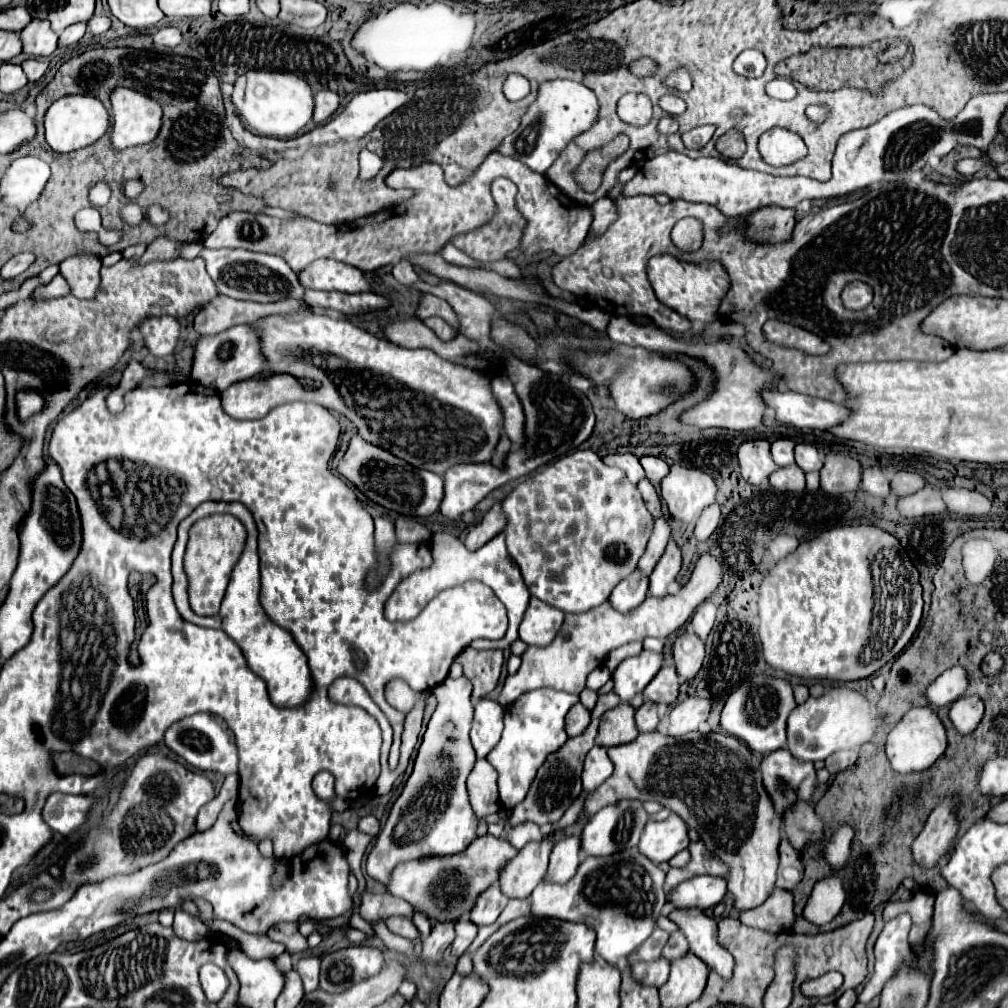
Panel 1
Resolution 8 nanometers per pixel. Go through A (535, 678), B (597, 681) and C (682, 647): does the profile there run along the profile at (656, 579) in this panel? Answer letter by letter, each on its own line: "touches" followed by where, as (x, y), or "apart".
A: touches (658, 597)
B: apart
C: apart

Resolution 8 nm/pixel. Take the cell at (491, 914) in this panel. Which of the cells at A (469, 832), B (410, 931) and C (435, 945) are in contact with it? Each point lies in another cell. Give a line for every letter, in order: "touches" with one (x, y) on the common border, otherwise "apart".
A: apart
B: apart
C: apart

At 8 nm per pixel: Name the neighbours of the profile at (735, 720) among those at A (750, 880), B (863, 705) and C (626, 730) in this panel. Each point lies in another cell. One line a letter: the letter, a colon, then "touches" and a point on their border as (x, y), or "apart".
A: touches (740, 740)
B: touches (786, 725)
C: apart

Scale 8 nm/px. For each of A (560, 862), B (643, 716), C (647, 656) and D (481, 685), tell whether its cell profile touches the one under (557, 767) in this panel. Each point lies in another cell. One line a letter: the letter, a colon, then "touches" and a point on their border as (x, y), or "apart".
A: apart
B: apart
C: touches (617, 694)
D: apart

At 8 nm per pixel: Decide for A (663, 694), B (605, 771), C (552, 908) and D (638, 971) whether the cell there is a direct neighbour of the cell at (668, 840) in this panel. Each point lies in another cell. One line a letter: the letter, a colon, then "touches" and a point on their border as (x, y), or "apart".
A: apart
B: apart
C: touches (646, 856)
D: apart

